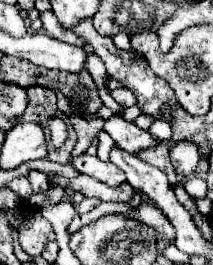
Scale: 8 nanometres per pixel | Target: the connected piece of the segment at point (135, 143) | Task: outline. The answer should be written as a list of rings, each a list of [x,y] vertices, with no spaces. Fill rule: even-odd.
[[[113,115],[105,121],[103,129],[113,137],[113,141],[121,147],[127,147],[129,153],[141,153],[143,149],[155,147],[159,141],[155,141],[149,131],[139,129],[135,123],[127,123],[123,117]]]

